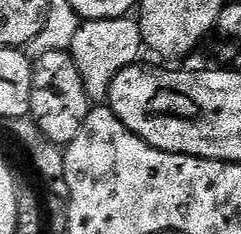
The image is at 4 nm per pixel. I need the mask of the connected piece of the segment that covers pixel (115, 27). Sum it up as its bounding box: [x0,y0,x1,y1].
[68,16,144,102]

